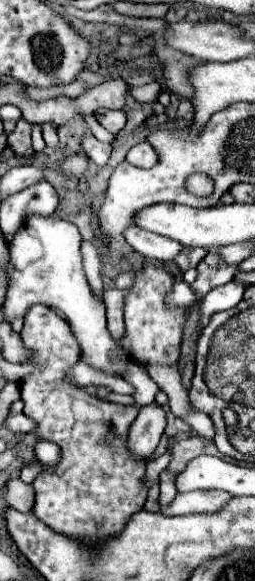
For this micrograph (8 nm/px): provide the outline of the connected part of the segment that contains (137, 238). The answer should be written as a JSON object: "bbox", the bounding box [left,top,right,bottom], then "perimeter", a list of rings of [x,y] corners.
{"bbox":[125,227,183,261],"perimeter":[[[129,227],[125,231],[125,239],[137,253],[153,261],[173,261],[183,251],[181,243],[139,227]]]}

